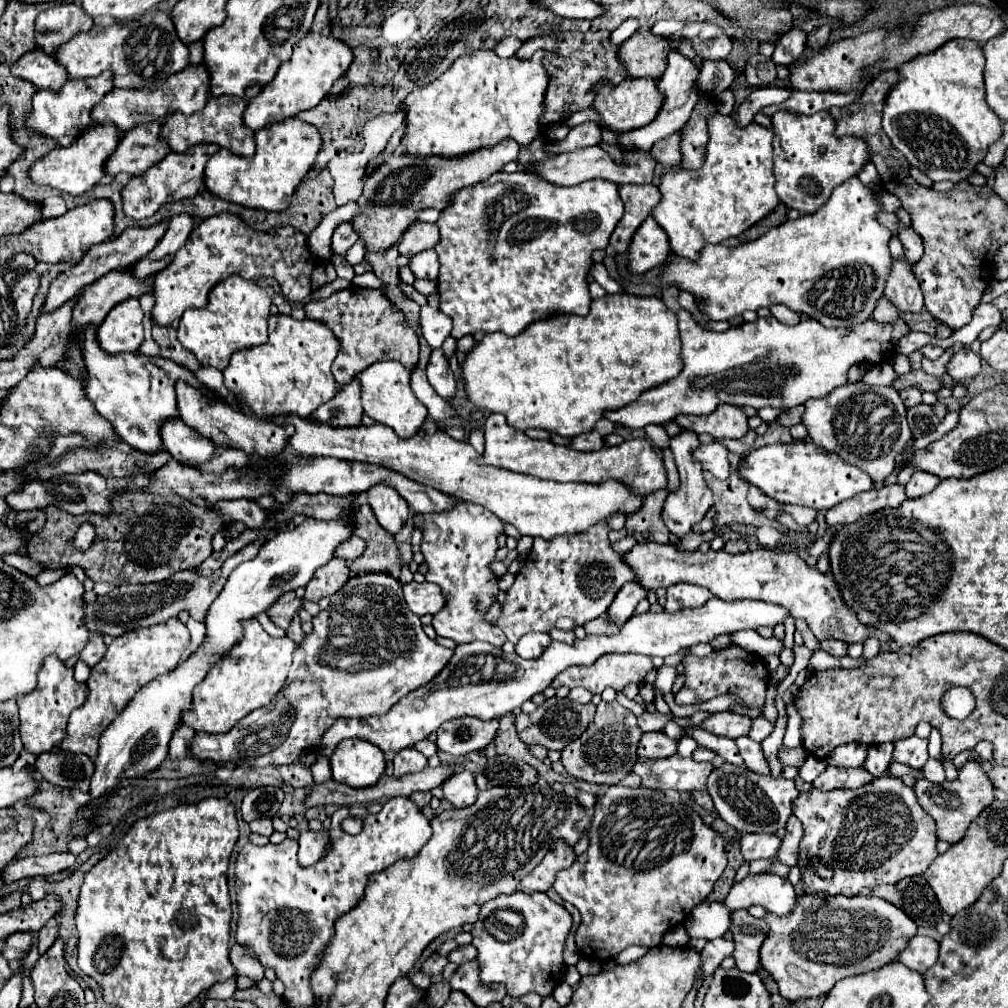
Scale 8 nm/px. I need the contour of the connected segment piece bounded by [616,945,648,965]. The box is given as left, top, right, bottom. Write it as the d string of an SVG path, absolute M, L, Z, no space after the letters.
M634 945L634 947L628 947L628 949L624 949L618 957L616 957L616 963L618 965L626 965L626 963L632 963L632 961L636 961L636 959L640 959L640 957L644 957L644 953L647 953L648 949L646 947L640 947L640 945Z

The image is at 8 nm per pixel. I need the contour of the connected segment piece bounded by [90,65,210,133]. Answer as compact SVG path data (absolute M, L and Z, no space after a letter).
M196 65L196 67L188 67L180 73L174 73L172 77L168 77L168 81L156 89L156 91L148 91L148 89L112 89L108 95L104 95L104 99L92 109L90 117L94 123L114 123L122 133L134 129L136 125L142 123L150 123L150 121L162 121L164 117L180 111L184 115L192 115L196 111L200 111L206 101L208 101L208 71L204 69L204 65Z

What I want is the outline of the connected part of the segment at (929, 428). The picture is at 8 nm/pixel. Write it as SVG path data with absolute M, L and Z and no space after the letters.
M934 403L934 405L916 405L912 409L908 409L908 425L912 429L914 437L922 437L926 433L932 433L940 421L946 417L948 409L944 403Z

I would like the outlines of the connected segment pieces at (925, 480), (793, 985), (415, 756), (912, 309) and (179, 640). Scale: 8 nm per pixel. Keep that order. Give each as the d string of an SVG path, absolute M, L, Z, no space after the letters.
M914 473L910 477L910 481L906 483L906 497L908 499L924 497L924 495L932 493L938 483L940 483L940 479L932 477L932 473Z
M802 893L796 899L796 907L790 915L778 917L774 913L768 913L764 921L770 925L770 933L762 945L760 959L762 967L776 979L780 995L784 999L796 1001L802 997L822 997L826 995L832 985L848 975L860 975L872 969L880 969L888 963L892 963L898 953L904 951L908 941L916 935L916 923L898 907L892 903L874 897L874 895L834 895L834 897L818 897Z
M410 747L410 749L404 749L404 751L396 753L392 763L394 763L394 777L404 777L408 773L422 771L426 767L428 759L420 751Z
M894 261L892 277L888 277L884 297L900 313L922 313L922 307L924 307L922 289L920 289L916 277L912 275L912 269L908 263Z
M176 617L172 621L146 629L128 631L116 637L104 653L104 659L100 659L100 663L92 667L92 673L86 681L90 691L88 699L80 709L72 713L68 721L68 733L60 741L60 749L68 753L84 753L88 757L96 757L98 739L104 733L104 729L124 711L124 707L136 695L138 689L142 689L158 675L172 671L178 665L178 661L184 659L188 645L190 633L186 625L180 623Z

